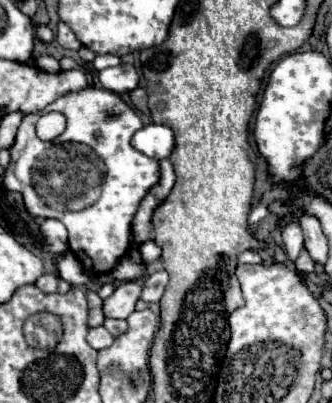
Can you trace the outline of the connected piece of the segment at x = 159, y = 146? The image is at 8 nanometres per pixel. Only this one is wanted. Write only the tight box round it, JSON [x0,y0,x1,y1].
[131,124,173,160]

